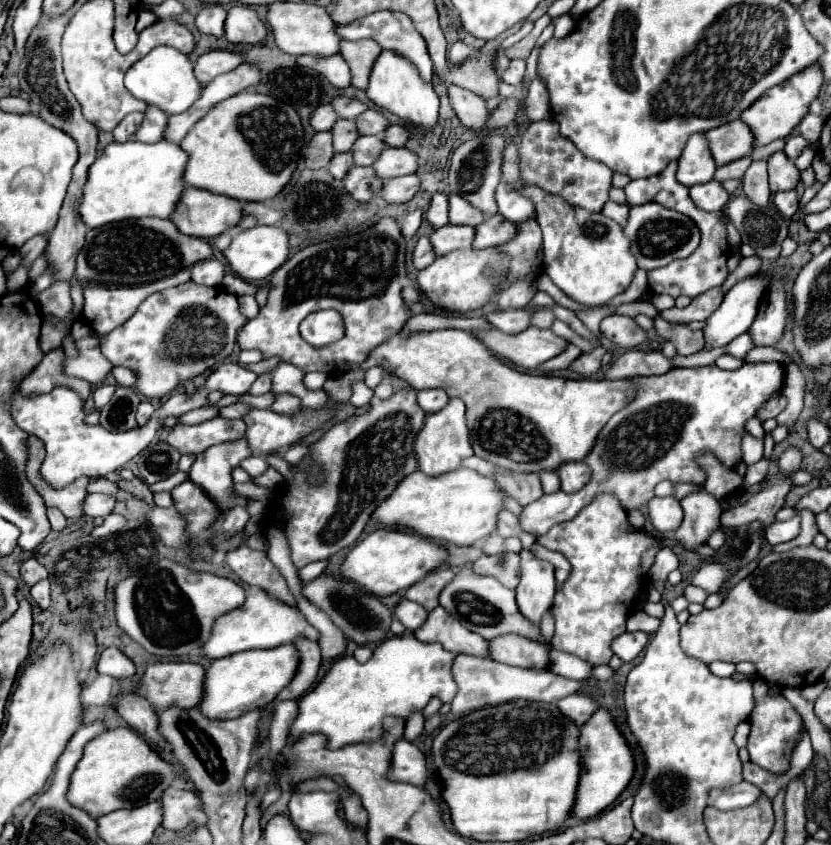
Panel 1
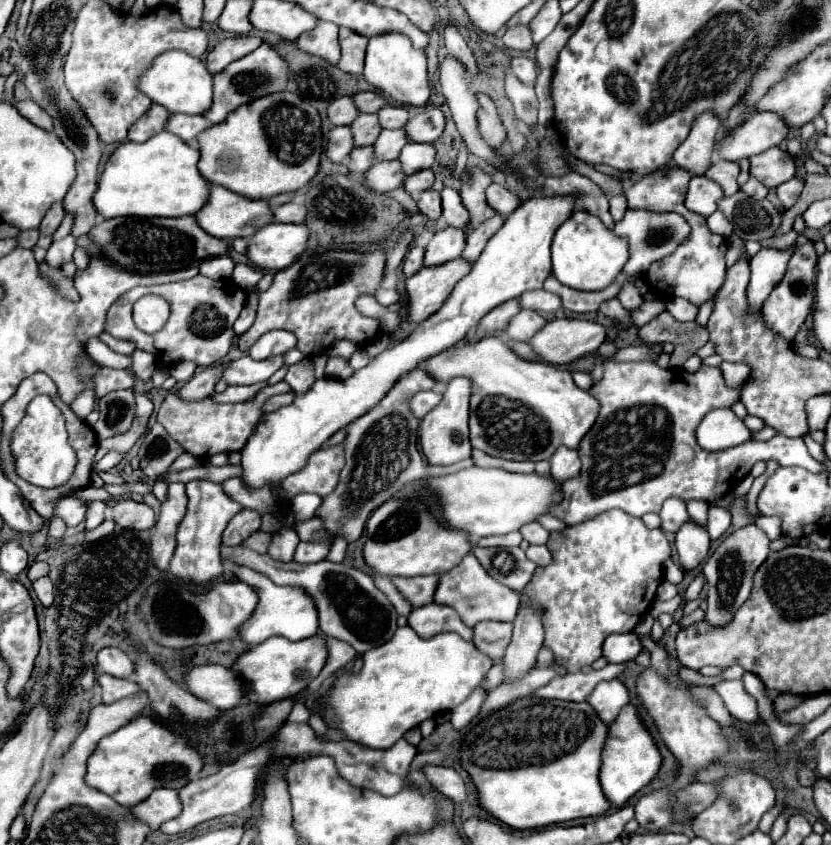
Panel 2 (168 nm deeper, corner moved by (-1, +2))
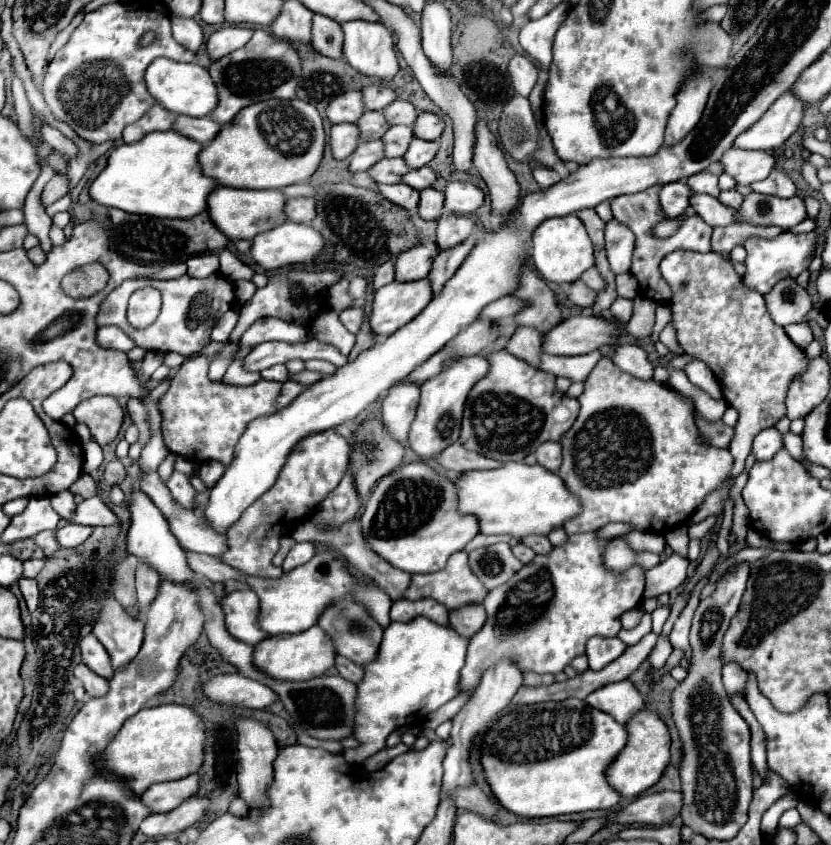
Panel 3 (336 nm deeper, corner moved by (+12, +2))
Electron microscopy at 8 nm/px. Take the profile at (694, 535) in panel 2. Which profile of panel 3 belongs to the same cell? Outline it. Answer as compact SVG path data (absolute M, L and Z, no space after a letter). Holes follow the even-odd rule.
M672 554L668 560L648 570L644 600L658 598L660 594L670 594L672 590L676 590L686 580L686 568L688 568L688 560L678 554Z

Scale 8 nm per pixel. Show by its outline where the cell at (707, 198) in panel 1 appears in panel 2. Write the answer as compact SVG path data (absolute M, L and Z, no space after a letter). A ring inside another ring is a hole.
M693 176L689 182L685 204L691 212L697 212L707 218L717 210L717 202L721 198L723 198L723 190L719 184L715 184L707 176Z

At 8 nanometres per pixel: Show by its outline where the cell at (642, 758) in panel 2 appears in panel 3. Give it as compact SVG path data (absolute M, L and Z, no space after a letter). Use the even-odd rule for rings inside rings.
M642 710L626 724L626 728L630 728L630 740L626 742L622 756L614 760L614 766L610 766L610 784L614 784L624 798L636 798L652 788L666 772L666 766L670 764L670 732L664 720L652 710Z

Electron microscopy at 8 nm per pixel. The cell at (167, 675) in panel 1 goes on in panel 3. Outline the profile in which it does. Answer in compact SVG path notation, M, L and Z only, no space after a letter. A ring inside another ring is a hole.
M224 674L216 676L206 684L206 694L214 702L238 704L244 708L268 708L278 702L278 696L272 688L248 680L242 674Z

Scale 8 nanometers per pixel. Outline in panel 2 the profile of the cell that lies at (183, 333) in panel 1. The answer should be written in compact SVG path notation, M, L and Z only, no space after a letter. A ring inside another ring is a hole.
M197 274L195 278L183 280L183 282L171 282L171 284L159 284L159 286L139 286L139 288L125 292L109 308L105 330L117 340L133 342L137 350L151 352L161 362L177 364L177 362L191 360L197 366L207 368L211 364L221 362L227 356L227 352L233 344L233 338L235 338L233 322L237 320L237 316L245 304L245 298L247 298L247 294L233 280L211 280L201 274ZM145 294L161 296L171 306L167 324L159 332L153 332L153 334L141 332L131 318L133 304Z

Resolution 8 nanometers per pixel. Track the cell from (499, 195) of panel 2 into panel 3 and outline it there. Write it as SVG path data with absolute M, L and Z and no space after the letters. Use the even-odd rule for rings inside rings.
M448 182L444 190L444 210L456 214L472 214L482 206L484 194L470 182Z

